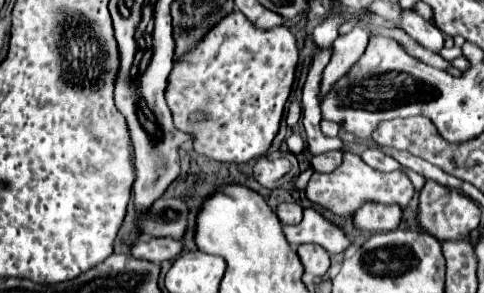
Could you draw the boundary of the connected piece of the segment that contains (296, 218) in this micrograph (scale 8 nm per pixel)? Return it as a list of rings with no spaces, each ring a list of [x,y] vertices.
[[[280,203],[276,215],[286,225],[296,225],[302,221],[302,207],[298,203]]]

